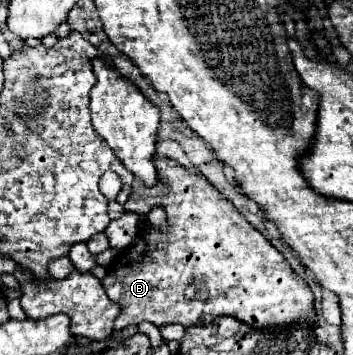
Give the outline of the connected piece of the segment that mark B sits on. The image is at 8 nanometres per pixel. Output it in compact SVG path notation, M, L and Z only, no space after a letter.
M156 157L154 165L158 169L158 185L150 189L134 179L132 195L124 209L144 217L150 207L162 205L168 215L168 229L152 231L150 227L150 231L146 231L144 223L132 247L128 247L128 251L124 253L118 253L108 265L108 277L102 281L102 285L106 289L106 295L120 305L120 315L114 321L114 333L140 321L150 321L158 327L168 323L194 327L212 323L212 319L218 317L236 317L248 327L256 329L290 323L308 323L308 327L314 329L316 309L312 291L306 281L302 281L292 271L284 255L256 227L252 227L246 217L228 199L224 199L202 175L188 171L172 159Z

